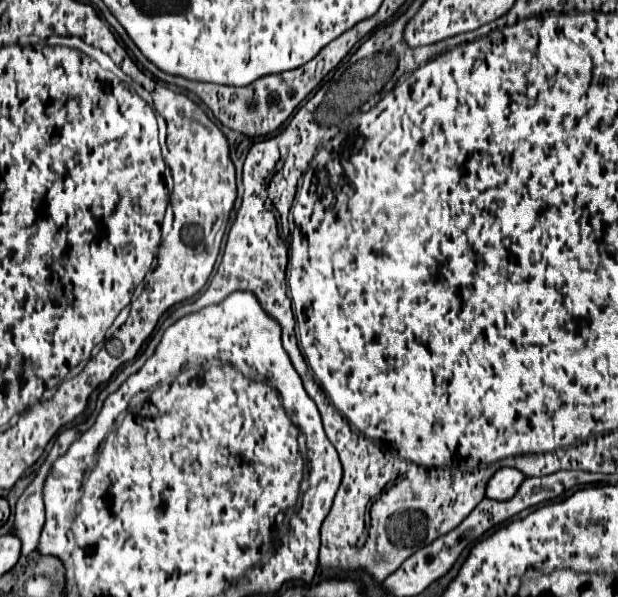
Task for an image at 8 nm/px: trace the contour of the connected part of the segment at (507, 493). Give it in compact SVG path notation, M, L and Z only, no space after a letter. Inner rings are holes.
M499 468L495 476L489 478L489 484L485 488L485 498L509 500L517 492L523 480L525 476L521 476L521 472L517 472L515 468Z

